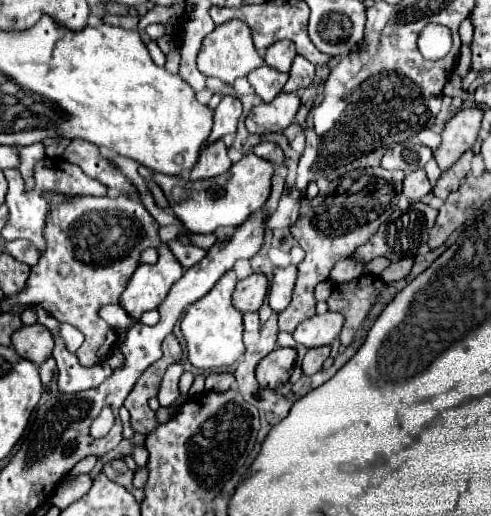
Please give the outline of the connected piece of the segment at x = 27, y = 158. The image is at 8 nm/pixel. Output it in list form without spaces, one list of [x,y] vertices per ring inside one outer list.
[[[33,143],[33,145],[27,145],[27,147],[19,147],[19,171],[27,183],[27,189],[33,187],[33,167],[37,161],[41,161],[45,157],[45,151],[43,151],[43,145],[41,143]]]

